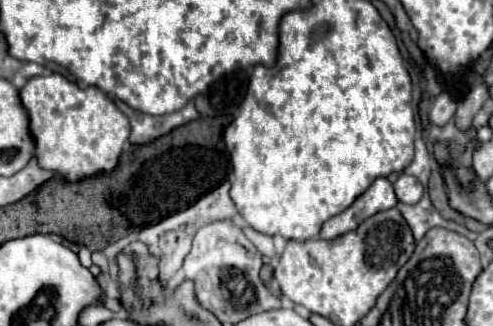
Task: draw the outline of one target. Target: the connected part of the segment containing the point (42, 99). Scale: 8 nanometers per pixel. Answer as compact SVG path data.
M60 73L32 77L20 89L20 97L30 115L30 133L36 141L40 167L78 181L100 171L112 171L130 135L128 117L98 87L80 89Z

